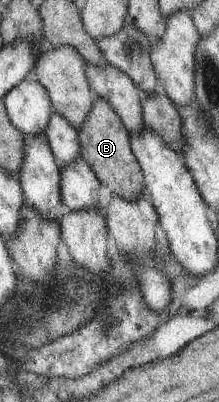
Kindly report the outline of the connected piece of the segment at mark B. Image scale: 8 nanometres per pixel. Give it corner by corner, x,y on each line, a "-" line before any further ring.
101,98
95,100
91,112
87,112
87,118
83,120
83,126
79,128
78,135
81,158
89,165
102,185
129,202
135,202
139,194
145,193
143,171
131,150
130,136
109,103

